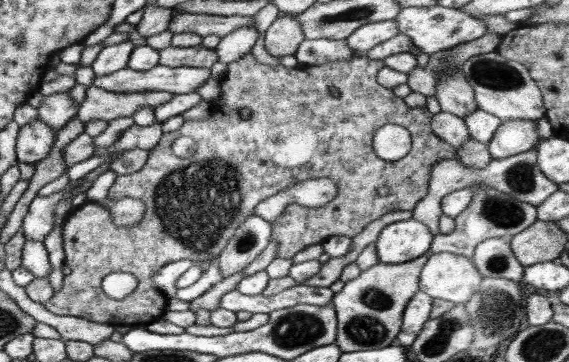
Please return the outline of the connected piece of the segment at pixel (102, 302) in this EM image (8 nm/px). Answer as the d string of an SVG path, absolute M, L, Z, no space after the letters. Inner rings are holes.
M247 53L244 57L228 64L227 75L219 82L220 95L218 99L212 101L211 108L209 109L208 116L206 119L190 119L184 121L181 128L178 131L170 133L163 133L160 141L149 150L149 156L147 157L146 163L142 166L140 171L135 171L128 175L118 175L108 190L108 199L124 199L125 197L133 197L139 199L146 205L146 211L142 219L133 226L120 227L117 226L112 219L110 213L108 213L107 207L102 206L98 202L85 201L79 207L74 208L72 213L67 215L64 227L62 228L62 239L63 239L63 250L65 253L64 263L71 269L68 275L63 276L63 287L62 290L58 290L50 301L44 304L44 308L48 311L53 312L55 315L72 315L78 318L88 319L89 321L96 323L108 323L116 328L129 328L134 325L147 324L148 322L154 322L158 320L167 312L166 307L168 300L163 293L160 293L153 284L153 273L156 273L164 265L172 263L173 261L180 261L181 259L189 259L194 263L201 261L208 261L216 259L220 252L226 247L228 240L234 235L235 229L243 222L247 217L250 217L254 213L254 207L264 201L271 195L276 195L279 191L290 187L297 181L306 181L307 179L316 179L317 177L327 177L336 183L338 191L334 196L334 199L326 206L318 207L313 204L312 201L306 205L290 204L287 205L285 212L271 224L272 233L271 241L278 244L275 258L291 259L291 257L302 251L302 248L308 247L314 243L321 243L327 237L333 235L345 235L346 237L354 237L358 235L371 221L382 217L386 213L391 211L412 211L416 204L428 193L428 184L430 181L430 170L434 167L435 163L443 159L454 159L457 151L455 147L452 147L449 143L446 143L443 139L440 139L430 129L430 120L433 113L430 110L426 110L426 107L410 108L404 100L400 97L396 97L392 89L384 87L382 84L377 82L377 73L380 68L384 66L382 59L370 59L365 54L355 55L352 59L346 61L335 61L334 63L323 63L322 65L298 65L297 67L286 67L282 64L274 67L266 64L259 63L251 53ZM330 87L336 87L339 91L338 97L332 95ZM240 109L248 109L250 111L250 117L264 117L262 113L270 113L274 115L274 119L278 119L278 123L288 123L288 125L274 125L274 123L262 123L262 121L242 121L240 117ZM387 123L397 123L408 129L411 135L411 150L408 155L404 157L403 161L398 162L387 162L380 159L373 150L373 137L374 132ZM188 135L192 137L196 142L198 148L194 154L188 158L180 158L172 152L172 143L177 137ZM114 272L126 272L131 273L138 280L137 288L126 298L122 300L116 300L108 297L101 288L101 281L105 275Z

